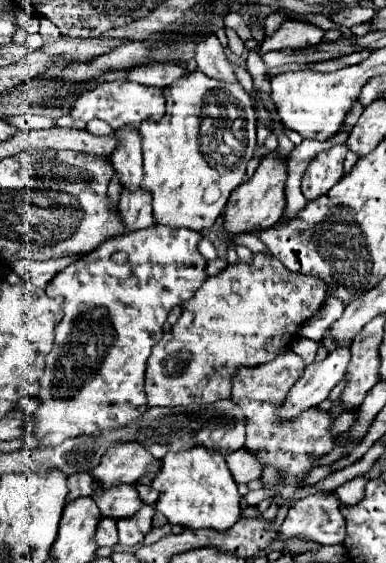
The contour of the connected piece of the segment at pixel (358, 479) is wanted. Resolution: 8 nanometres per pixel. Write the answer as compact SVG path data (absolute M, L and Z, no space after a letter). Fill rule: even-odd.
M355 476L353 480L341 484L335 492L337 492L337 496L339 496L339 500L343 504L357 504L363 498L365 484L367 484L367 478L365 476Z

